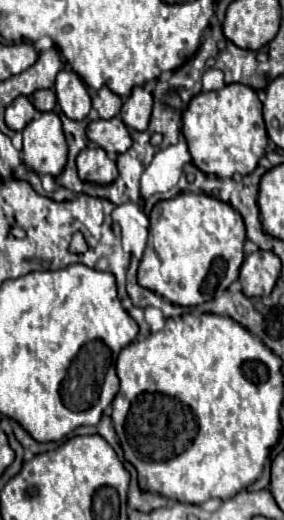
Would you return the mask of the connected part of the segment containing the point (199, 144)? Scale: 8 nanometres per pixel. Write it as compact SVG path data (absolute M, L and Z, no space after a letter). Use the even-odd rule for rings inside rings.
M228 84L214 92L200 92L188 104L182 116L182 134L186 138L192 162L218 178L250 174L266 150L268 134L262 118L262 102L256 92L244 84Z

